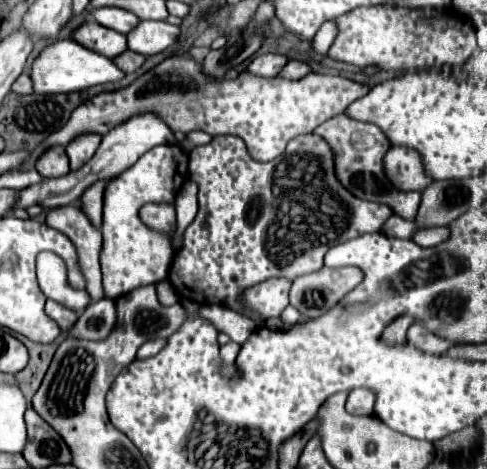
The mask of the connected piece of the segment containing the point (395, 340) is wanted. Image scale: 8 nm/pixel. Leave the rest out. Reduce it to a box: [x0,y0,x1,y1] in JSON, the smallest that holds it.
[383,316,413,344]

